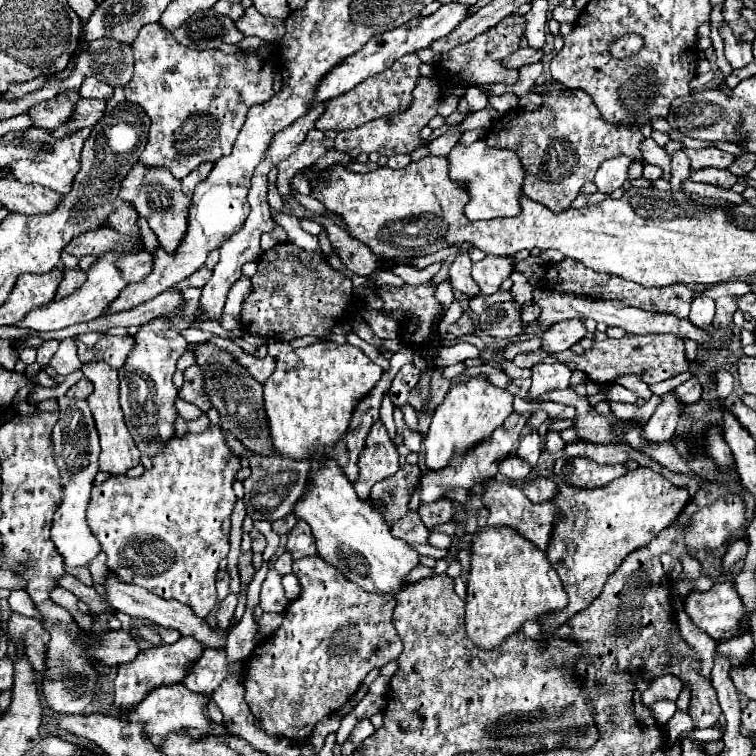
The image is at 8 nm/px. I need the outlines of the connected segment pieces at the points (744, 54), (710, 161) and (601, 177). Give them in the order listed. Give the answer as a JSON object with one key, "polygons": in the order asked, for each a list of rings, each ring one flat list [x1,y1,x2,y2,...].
{"polygons":[[[721,21,719,35,723,37,725,57,727,57,727,61,731,63,733,69,745,67,745,65,749,65,749,63,753,61,753,53,751,53,751,45,753,45,753,43,735,37,733,31,731,31,731,25,729,25,727,21]],[[707,147,707,149,685,149,685,153,691,159,691,169,701,169,701,167,715,167,715,169,727,169,735,157,731,153,725,153,717,147]],[[619,155,619,157,613,157,613,159,607,159,599,169,597,169,597,175,595,175,595,185,601,193,605,195,611,195,615,189,623,187,625,179,627,179,627,171,629,171,629,165,631,165,631,159,625,157,625,155]]]}

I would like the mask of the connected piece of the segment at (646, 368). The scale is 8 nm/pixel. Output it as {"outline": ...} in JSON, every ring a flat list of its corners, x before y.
{"outline":[[625,335,621,339,603,339,603,341,593,341,591,349,583,351,581,355,575,355,571,351,563,351,559,355,551,355,543,349,539,349,535,355,525,355,519,353,513,363,517,367,531,367,535,361,541,361,545,357,555,357,559,361,563,361,571,371,583,371,593,383,605,385,605,383,613,383,623,375,639,375,641,381,645,381,647,385,665,381,673,375,679,375,683,371,689,371,689,361,685,357,685,345,679,337,675,335]]}

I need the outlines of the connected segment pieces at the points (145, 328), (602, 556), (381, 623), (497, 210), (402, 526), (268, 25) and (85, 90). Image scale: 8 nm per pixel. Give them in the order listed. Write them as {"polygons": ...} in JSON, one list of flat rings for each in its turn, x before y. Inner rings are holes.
{"polygons":[[[185,287,183,311,173,317,155,319,141,325,139,333,135,335,137,345,127,357,127,363,119,369,121,409,125,415,125,425,131,431,131,437,135,439,139,451,147,457,155,457,175,435,175,421,179,417,175,409,175,399,179,397,179,393,171,379,175,373,177,359,187,351,187,341,179,335,179,331,191,325,193,313,199,307,199,297,199,287]],[[651,467,627,471,623,477,597,489,559,485,559,495,553,499,553,503,561,509,563,517,555,523,547,557,561,577,561,583,569,595,569,605,559,613,543,615,539,623,547,631,553,631,571,615,587,609,595,597,599,597,607,577,621,565,621,561,631,551,655,539,659,531,669,527,687,501,687,487,673,485]],[[319,555,293,561,293,573,299,579,301,595,287,605,281,627,273,635,263,639,249,655,245,701,269,735,303,741,311,735,305,733,307,729,311,731,323,717,337,713,353,697,371,669,379,669,397,659,403,645,391,621,395,607,393,597,391,605,385,605,383,595,373,595,359,589,355,583,347,581,347,577,339,573,339,569,327,565,327,561,323,561]],[[477,141,469,147,453,147,447,155,451,163,451,179,467,185,471,201,465,207,465,215,471,221,495,219,495,217,515,217,521,213,521,195,525,183,525,169,517,155,507,149,489,147,485,141]],[[409,511,405,517,395,521,395,525,391,525,391,533,395,537,415,545,415,543,429,543,429,533,431,531,423,525,417,511]],[[255,7,245,9,245,15,235,21,235,27,243,35,255,35,255,37,269,41,269,43,281,41,283,33,285,33,285,23,281,19,265,17]],[[87,77,81,85,81,97,91,97,91,99,109,99,113,95,113,87,107,83,97,81,95,77]]]}

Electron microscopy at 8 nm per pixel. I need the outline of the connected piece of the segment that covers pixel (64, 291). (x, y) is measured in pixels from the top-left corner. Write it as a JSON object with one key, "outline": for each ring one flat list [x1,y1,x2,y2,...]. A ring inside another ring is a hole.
{"outline":[[65,269,65,277,57,289,57,295,55,299,61,299,61,297,67,297,71,293,75,293,75,289,79,289,81,285,85,283,85,271,71,271,71,269]]}

